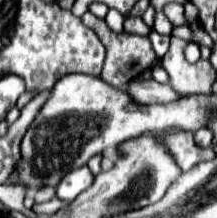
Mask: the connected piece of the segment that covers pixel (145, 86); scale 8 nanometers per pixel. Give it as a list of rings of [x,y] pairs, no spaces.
[[[132,79],[126,85],[124,91],[132,97],[132,101],[142,103],[142,105],[148,105],[148,103],[170,103],[170,101],[180,97],[170,85],[160,85],[154,79],[150,79],[150,81]]]

